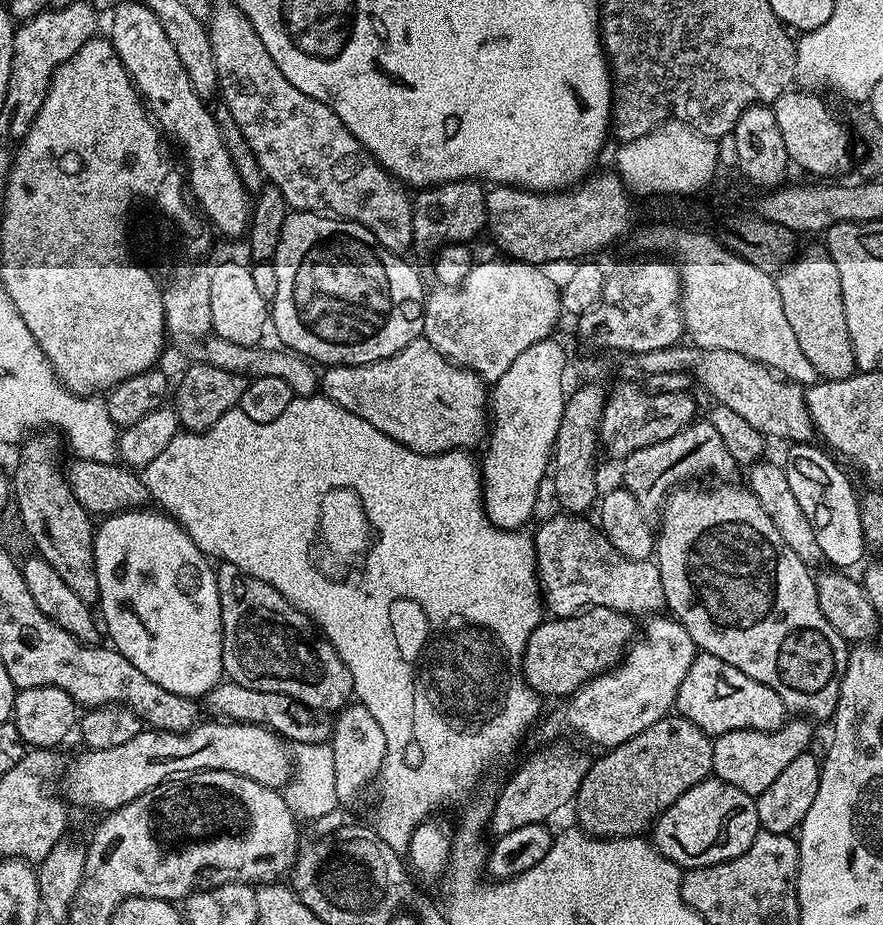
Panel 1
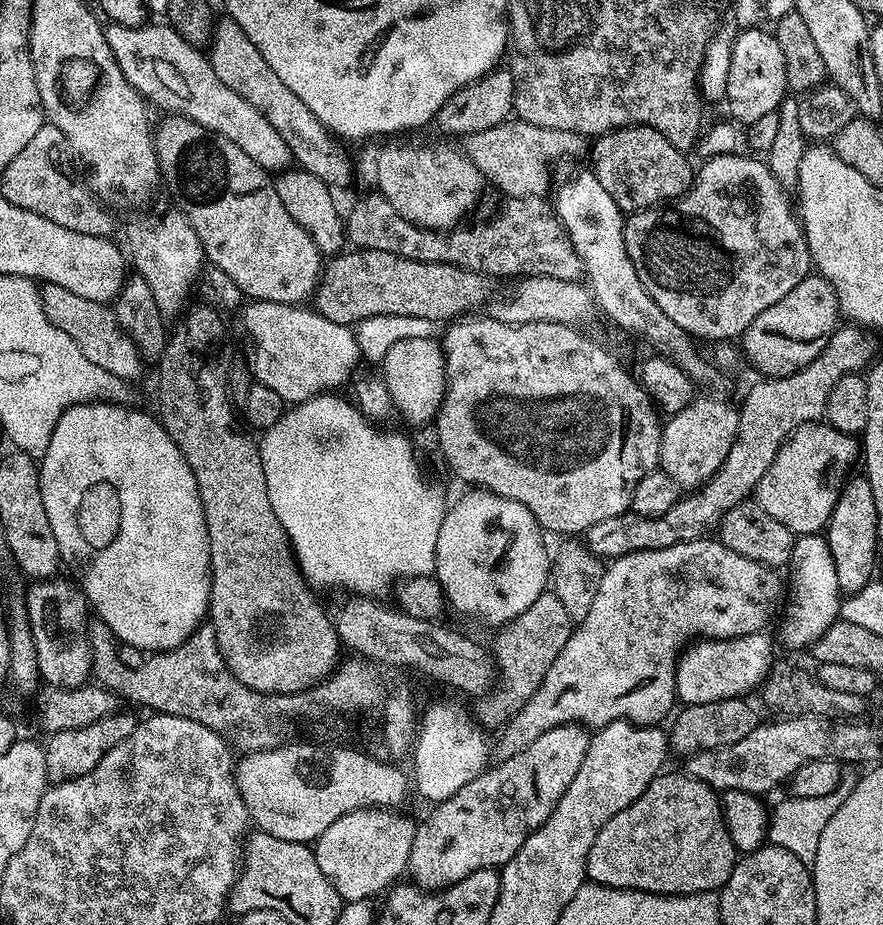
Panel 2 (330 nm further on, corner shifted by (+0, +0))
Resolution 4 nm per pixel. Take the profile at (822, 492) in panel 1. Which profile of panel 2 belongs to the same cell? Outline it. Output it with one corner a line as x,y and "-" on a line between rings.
823,535
796,536
792,546
792,589
787,589
784,608
784,625
780,628
780,640
788,648
809,649
828,627
834,623
840,615
840,602
842,599
838,586
838,574
834,574
834,558
830,558
830,548
827,539

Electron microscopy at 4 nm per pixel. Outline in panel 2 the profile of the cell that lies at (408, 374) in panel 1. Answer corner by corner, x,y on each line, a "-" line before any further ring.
253,300
243,305
243,312
244,328
252,335
250,367
255,383
270,386
270,390
274,390
274,394
278,394
278,398
282,398
285,405
295,406
312,396
340,390
348,379
353,379
352,371
355,370
356,363
361,362
362,355
356,333
349,325
330,322
330,318
322,318
320,312
299,304

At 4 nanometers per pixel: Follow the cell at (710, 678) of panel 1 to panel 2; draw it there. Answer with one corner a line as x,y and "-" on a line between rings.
764,632
735,636
729,640
700,638
681,651
676,662
676,698
681,705
718,702
726,698
747,697
761,687
774,657
772,640

